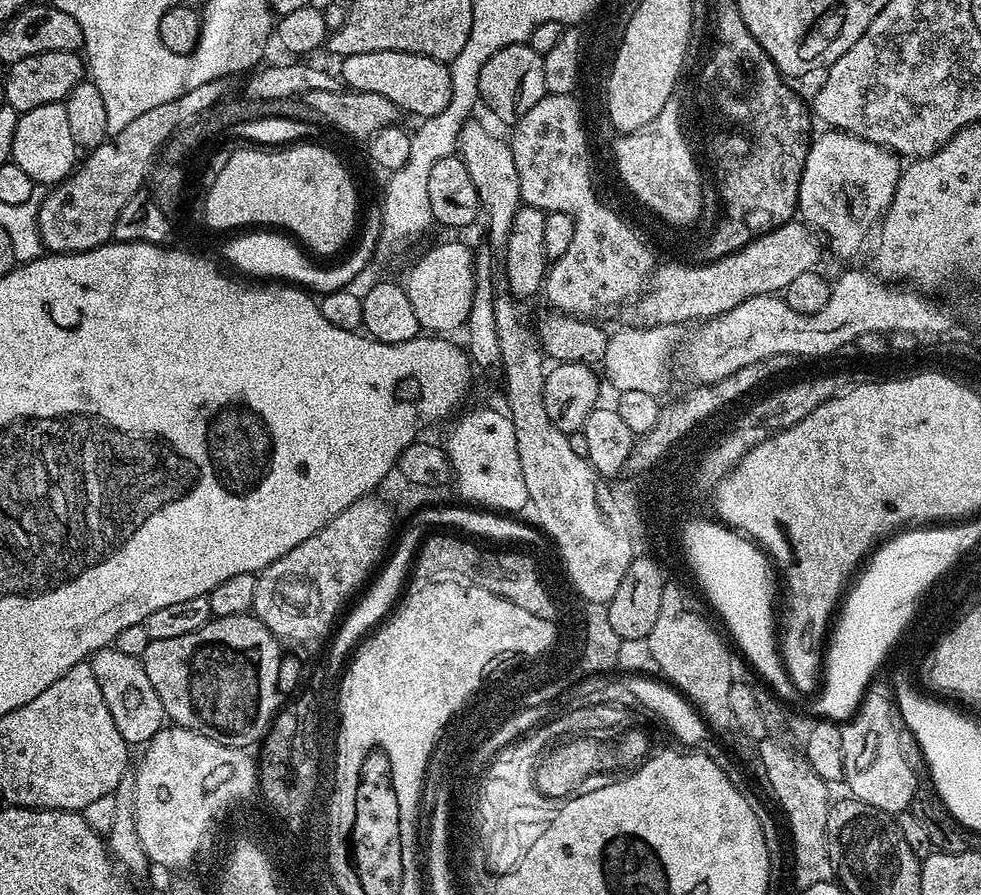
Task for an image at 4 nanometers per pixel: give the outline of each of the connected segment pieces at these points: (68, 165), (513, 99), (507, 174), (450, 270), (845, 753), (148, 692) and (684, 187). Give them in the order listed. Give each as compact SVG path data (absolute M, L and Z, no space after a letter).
M63 103L43 104L21 115L18 130L14 130L11 163L22 166L22 170L40 186L55 186L72 175L78 164L78 149L70 135Z
M526 42L507 44L488 59L486 66L482 66L478 86L482 104L498 119L517 122L546 95L544 57L539 56Z
M469 122L462 126L458 155L466 162L466 170L470 170L470 178L474 178L474 186L478 190L480 207L483 215L488 215L487 243L493 249L503 249L512 232L512 223L516 212L522 207L519 190L518 169L515 166L512 145L507 139L499 140L492 132L487 132L480 124Z
M448 240L422 253L416 265L409 270L408 281L403 281L402 287L425 333L452 334L448 332L467 325L475 290L473 255L471 247L468 249L456 240Z
M873 683L865 691L864 699L861 700L858 711L841 727L842 734L842 762L844 763L844 780L853 797L878 810L895 814L903 812L909 807L908 804L916 796L916 772L904 753L904 744L900 741L898 726L898 713L894 707L894 696L884 684Z
M109 646L93 652L90 663L102 689L102 698L106 698L106 706L110 706L110 718L114 718L114 726L118 726L118 734L122 734L129 746L147 745L165 727L166 717L162 698L158 698L150 678L146 678L143 659L122 654L122 650Z
M660 112L647 128L619 137L616 168L625 186L653 212L653 217L683 216L687 222L694 222L704 208L704 188L700 185L693 145L684 148L685 144L680 144L684 132L684 128L676 132L676 112Z

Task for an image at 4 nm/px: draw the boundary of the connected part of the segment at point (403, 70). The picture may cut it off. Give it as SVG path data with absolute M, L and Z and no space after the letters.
M378 50L366 54L350 54L339 61L338 76L354 92L382 94L390 98L401 113L413 112L419 118L437 116L452 100L452 73L443 60L435 60L413 52Z

